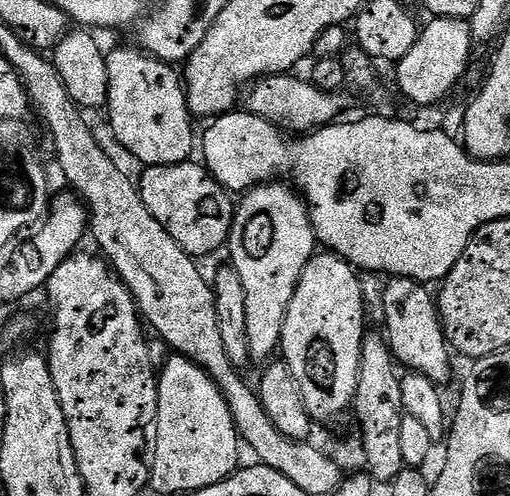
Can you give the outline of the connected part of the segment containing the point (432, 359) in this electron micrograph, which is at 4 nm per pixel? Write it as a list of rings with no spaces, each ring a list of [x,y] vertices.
[[[389,278],[384,285],[385,321],[382,327],[392,356],[401,368],[408,367],[404,369],[426,377],[431,383],[443,385],[452,375],[454,355],[444,337],[437,300],[428,290],[416,279]]]

